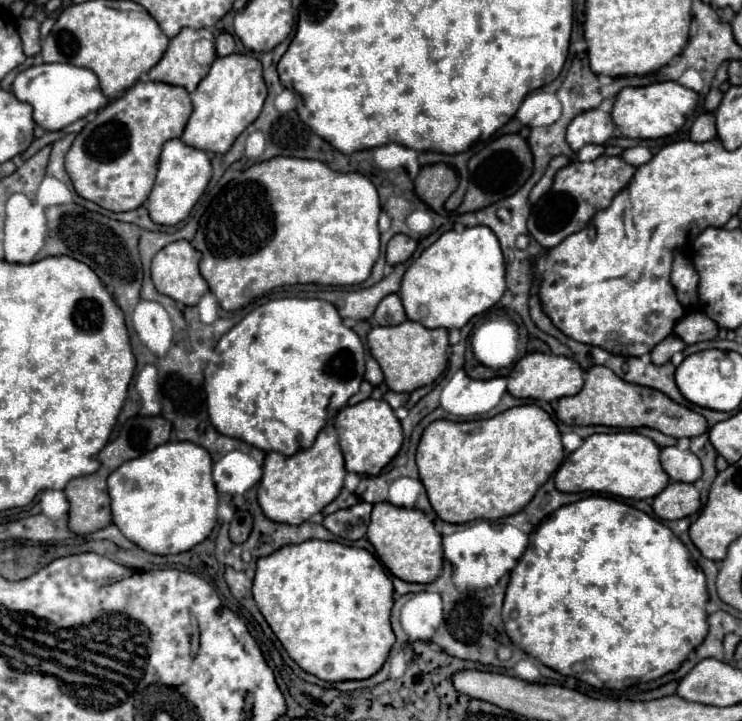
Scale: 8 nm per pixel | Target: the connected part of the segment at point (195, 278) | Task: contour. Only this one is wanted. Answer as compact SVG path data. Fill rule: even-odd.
M174 241L166 245L162 251L158 251L152 261L152 281L158 293L168 295L174 301L188 305L188 307L196 305L200 297L208 293L208 283L202 279L198 271L198 259L200 259L200 253L188 241Z

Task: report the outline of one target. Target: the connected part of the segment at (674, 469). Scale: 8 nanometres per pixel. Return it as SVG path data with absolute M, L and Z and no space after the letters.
M664 447L660 451L660 463L672 481L694 483L702 475L698 457L690 451L680 451L678 447Z

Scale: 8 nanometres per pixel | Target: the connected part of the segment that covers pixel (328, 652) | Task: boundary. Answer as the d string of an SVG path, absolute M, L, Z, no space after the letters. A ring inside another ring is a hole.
M310 539L258 559L254 601L286 653L322 681L360 681L378 673L396 641L390 627L394 587L366 549Z

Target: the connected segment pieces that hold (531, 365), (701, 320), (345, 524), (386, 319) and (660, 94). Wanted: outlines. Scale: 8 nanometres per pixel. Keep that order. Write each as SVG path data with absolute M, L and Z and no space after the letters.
M528 353L522 357L512 373L508 375L508 393L518 399L538 399L538 401L556 401L560 397L576 395L584 385L584 371L580 365L570 357L558 355L542 355L542 353Z
M696 311L696 315L686 315L682 321L678 321L672 335L682 337L682 341L686 341L686 345L694 345L700 341L716 339L718 325L714 325L714 321L710 321L710 317L706 317L706 313Z
M356 503L354 507L350 509L342 509L342 511L336 511L332 515L328 515L322 525L342 537L342 539L362 539L366 535L366 529L368 529L368 523L370 523L370 511L372 511L372 505L370 503Z
M396 293L384 297L380 301L380 305L376 307L374 319L376 319L378 325L400 325L400 323L404 323L406 321L406 313L404 313L400 297Z
M676 81L652 83L646 87L624 87L614 101L612 119L624 137L630 139L658 139L676 133L694 111L698 103L698 93L682 87Z

